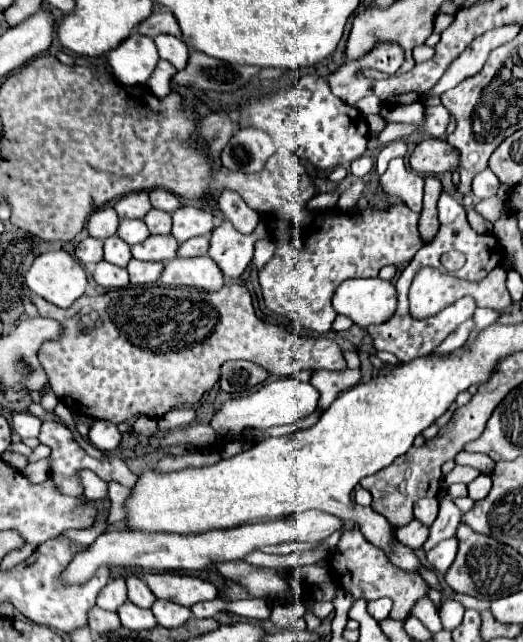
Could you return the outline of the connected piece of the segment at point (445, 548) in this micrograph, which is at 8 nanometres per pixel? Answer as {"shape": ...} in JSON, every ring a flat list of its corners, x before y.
{"shape":[[449,538,449,540,437,544,433,550,427,552,427,564,429,564,439,576,443,576,443,574,449,570,449,566,453,564,455,556,457,556,457,546,459,546,459,544,457,544,457,538]]}

